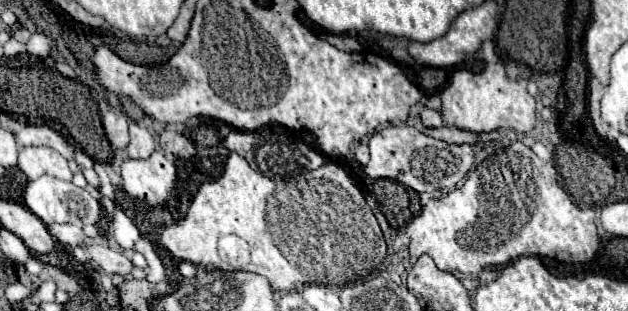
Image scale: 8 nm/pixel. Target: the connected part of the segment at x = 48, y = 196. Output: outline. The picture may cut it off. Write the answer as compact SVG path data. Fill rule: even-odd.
M42 175L38 181L30 181L24 189L24 201L28 209L38 215L46 225L50 223L72 223L78 227L84 225L96 225L102 219L102 207L100 201L94 199L86 189L76 187L74 183L60 181L50 175Z

